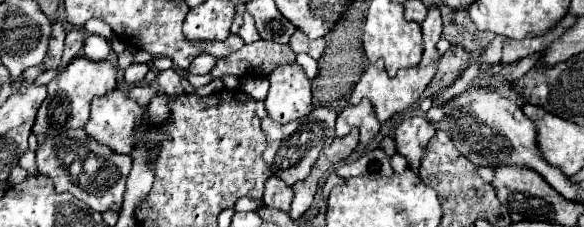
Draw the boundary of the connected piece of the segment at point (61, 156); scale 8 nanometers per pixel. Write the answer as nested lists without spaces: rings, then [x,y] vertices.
[[[66,130],[56,136],[46,136],[36,150],[36,166],[40,174],[54,180],[58,192],[72,194],[74,198],[86,202],[92,210],[122,210],[126,178],[130,174],[132,158],[114,154],[108,146],[102,146],[90,136],[86,136],[84,130]]]

